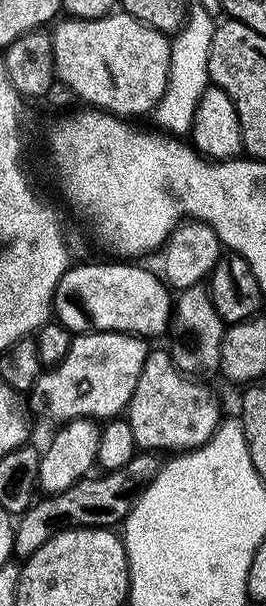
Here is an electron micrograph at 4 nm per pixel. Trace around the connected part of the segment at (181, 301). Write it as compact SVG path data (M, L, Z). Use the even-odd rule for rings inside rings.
M204 284L179 289L174 296L172 321L168 323L166 333L166 350L172 355L177 370L193 378L208 378L204 376L211 372L219 373L225 327L224 320L218 318L218 310L214 310L214 302Z

